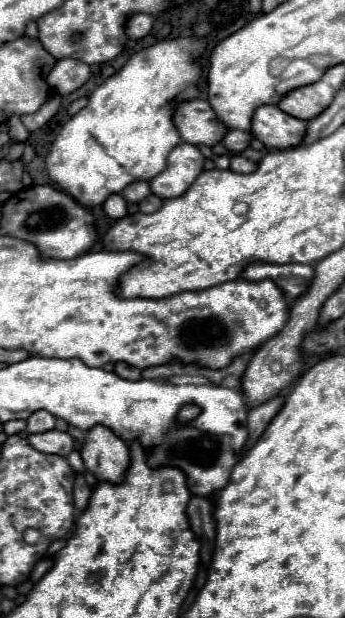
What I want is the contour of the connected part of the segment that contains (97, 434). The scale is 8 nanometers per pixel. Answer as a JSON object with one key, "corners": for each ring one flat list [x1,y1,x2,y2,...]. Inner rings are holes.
{"corners":[[97,425,87,433,81,457,85,467,99,481,107,483,121,483,131,461,129,445,125,445,125,441,103,425]]}

